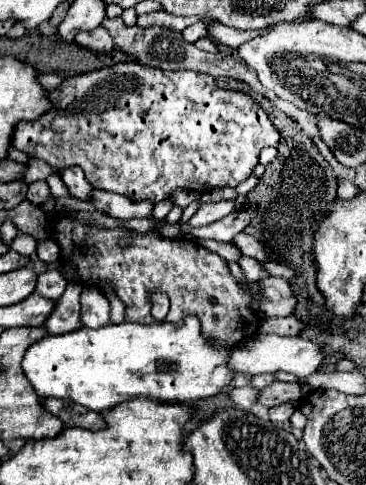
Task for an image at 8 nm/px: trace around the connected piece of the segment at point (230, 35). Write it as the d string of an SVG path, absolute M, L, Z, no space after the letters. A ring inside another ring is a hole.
M208 25L208 29L210 29L210 37L212 39L216 39L216 41L220 41L220 43L224 43L224 45L228 45L228 47L240 47L240 45L244 45L244 43L248 43L250 39L254 39L254 37L260 37L260 35L264 35L268 29L260 29L260 31L240 31L240 29L230 29L230 27L226 27L226 25Z

